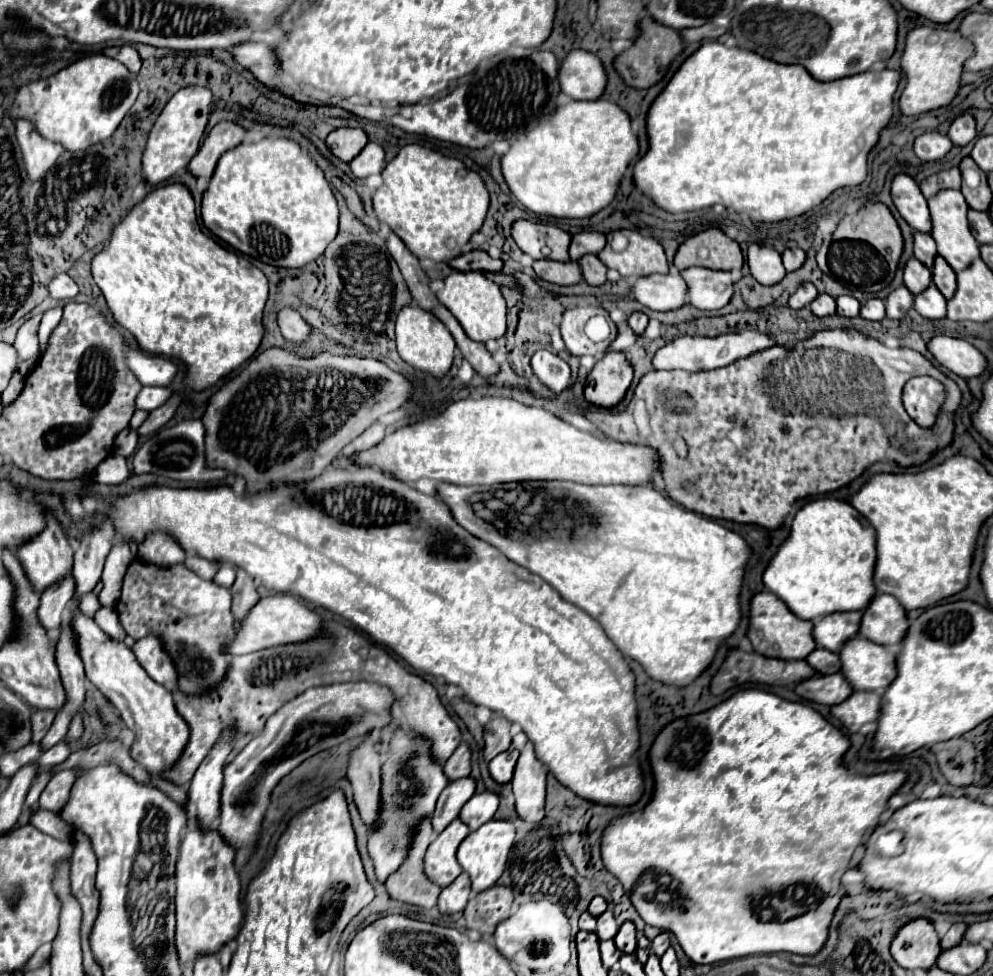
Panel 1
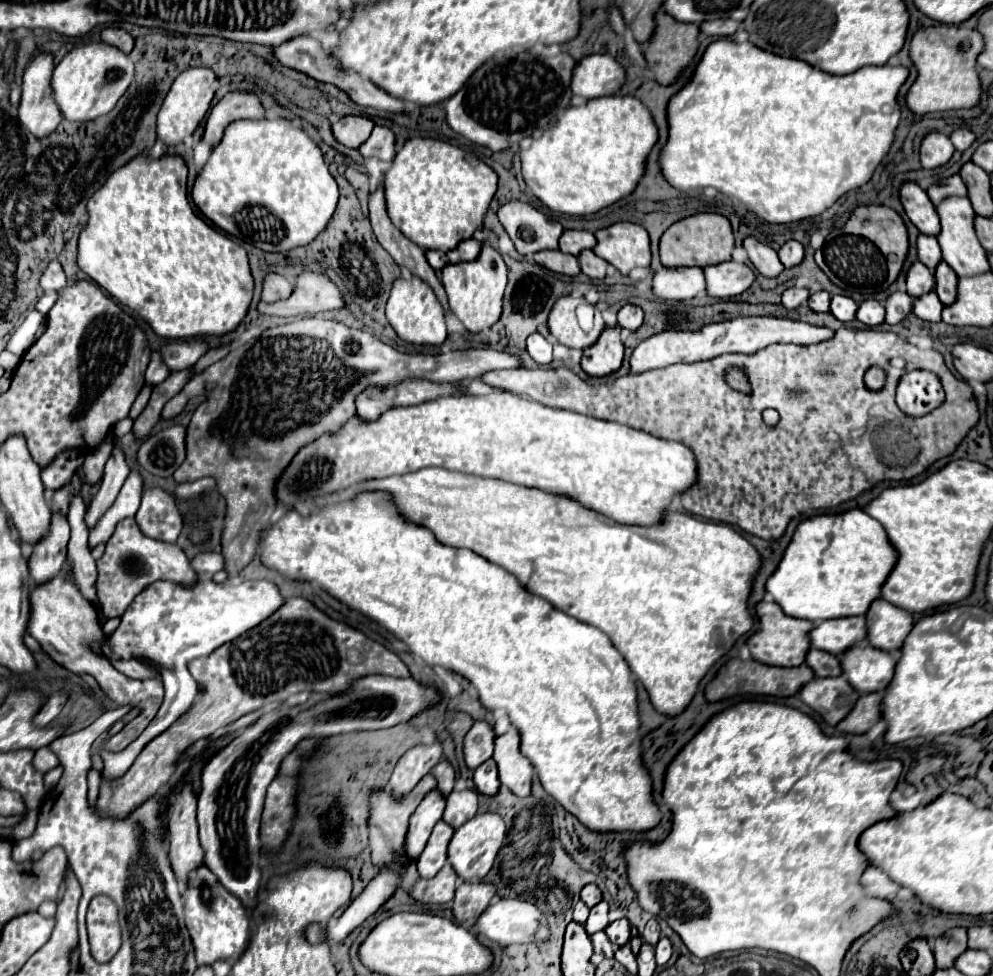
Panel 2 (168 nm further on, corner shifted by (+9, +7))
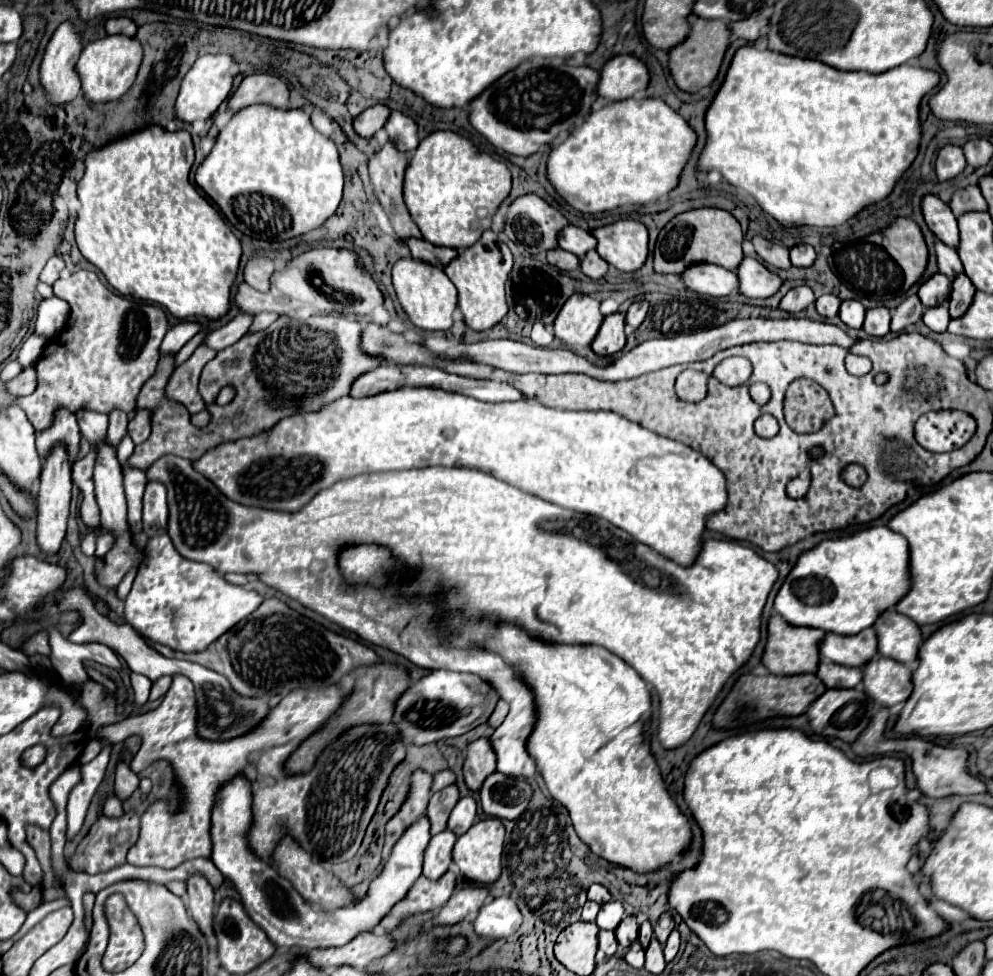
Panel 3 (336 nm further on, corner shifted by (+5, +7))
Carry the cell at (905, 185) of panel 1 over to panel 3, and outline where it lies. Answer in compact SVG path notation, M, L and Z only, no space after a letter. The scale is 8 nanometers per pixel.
M926 195L922 201L922 213L924 213L924 219L926 219L930 231L942 243L956 249L960 243L960 231L958 231L958 221L956 221L952 209L946 203L942 203L938 197Z

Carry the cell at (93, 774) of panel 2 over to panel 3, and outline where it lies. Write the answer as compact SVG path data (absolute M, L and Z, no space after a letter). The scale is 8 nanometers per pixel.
M86 893L83 896L84 911L85 911L85 925L88 931L90 931L92 927L91 913L92 913L94 901L95 901L95 894L93 893Z

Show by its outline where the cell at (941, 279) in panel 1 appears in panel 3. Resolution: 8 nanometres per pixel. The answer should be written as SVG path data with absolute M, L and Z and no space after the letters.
M958 275L952 281L952 295L948 301L952 319L958 319L968 311L970 303L974 301L974 293L976 293L976 287L972 285L972 281L966 275Z

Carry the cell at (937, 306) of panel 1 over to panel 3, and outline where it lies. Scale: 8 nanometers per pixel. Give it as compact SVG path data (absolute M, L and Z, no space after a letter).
M942 303L940 307L930 307L926 309L922 317L924 325L936 333L944 333L948 323L950 323L950 313L948 313L948 303Z

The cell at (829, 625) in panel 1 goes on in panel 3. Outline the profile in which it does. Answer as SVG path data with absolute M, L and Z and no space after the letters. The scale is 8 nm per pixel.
M872 627L852 637L826 635L820 647L822 659L828 659L844 667L862 667L868 661L872 661L876 653L878 653L878 641L876 641L876 631Z

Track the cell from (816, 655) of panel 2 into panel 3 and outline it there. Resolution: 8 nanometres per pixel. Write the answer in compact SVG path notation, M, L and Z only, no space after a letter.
M820 663L816 675L828 689L854 689L862 681L860 669L840 667L836 663Z

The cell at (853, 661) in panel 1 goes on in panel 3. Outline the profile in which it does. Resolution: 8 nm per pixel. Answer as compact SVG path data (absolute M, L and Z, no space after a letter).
M888 657L872 659L862 667L864 691L882 707L904 703L912 695L912 665Z

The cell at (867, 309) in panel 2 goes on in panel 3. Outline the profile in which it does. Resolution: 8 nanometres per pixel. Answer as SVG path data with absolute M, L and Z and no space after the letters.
M876 307L866 311L866 321L862 327L870 337L884 337L890 331L890 311L886 307Z

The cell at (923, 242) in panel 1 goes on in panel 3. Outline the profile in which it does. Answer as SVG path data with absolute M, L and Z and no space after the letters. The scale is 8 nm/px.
M936 243L936 257L938 257L938 269L942 275L946 275L948 279L954 279L956 275L964 273L962 261L958 257L958 251L944 245L944 243Z

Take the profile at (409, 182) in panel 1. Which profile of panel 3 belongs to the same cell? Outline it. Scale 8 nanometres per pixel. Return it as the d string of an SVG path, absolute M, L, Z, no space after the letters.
M434 131L412 155L404 179L404 201L422 237L432 245L466 249L490 229L492 217L512 187L510 169L478 151L472 141L454 131Z

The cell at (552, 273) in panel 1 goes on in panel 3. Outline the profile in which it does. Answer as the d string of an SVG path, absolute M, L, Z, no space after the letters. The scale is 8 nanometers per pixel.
M556 247L556 249L548 251L548 263L556 265L562 271L574 271L574 269L578 269L580 261L578 261L578 257L574 253L568 253L568 251Z

